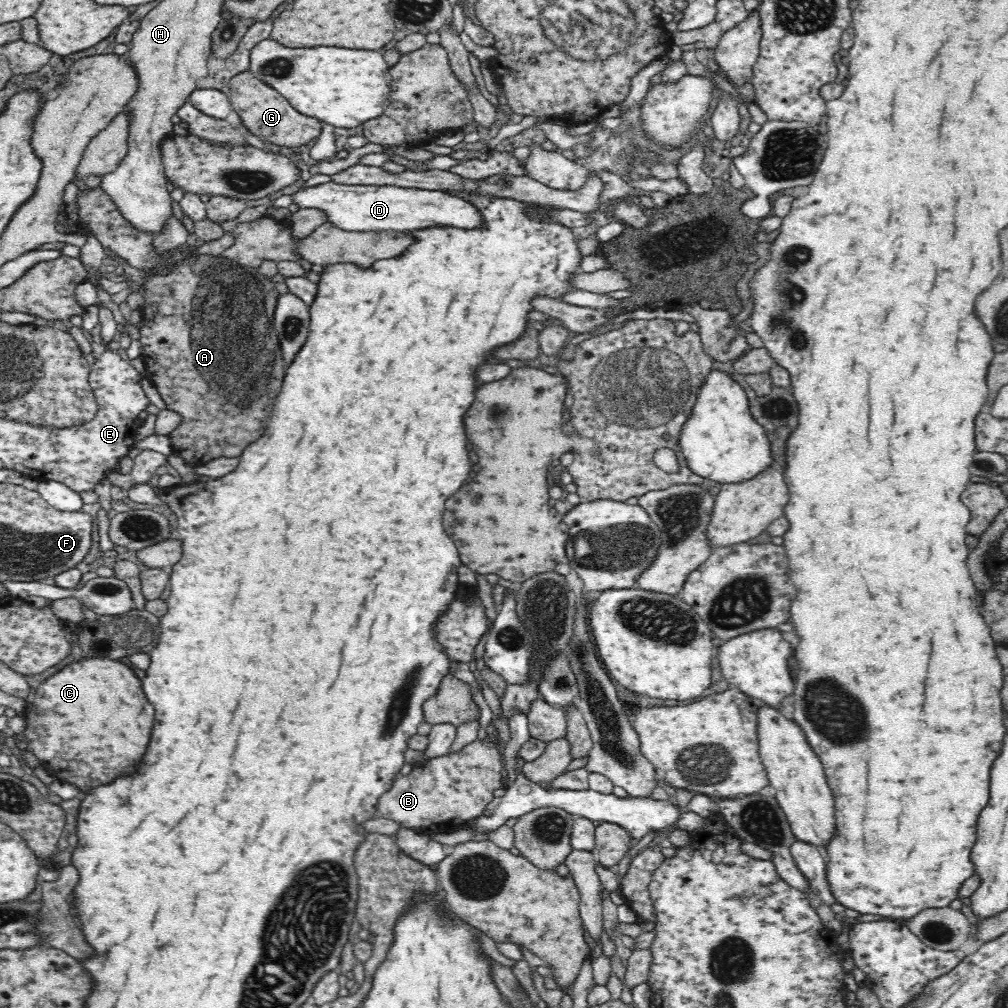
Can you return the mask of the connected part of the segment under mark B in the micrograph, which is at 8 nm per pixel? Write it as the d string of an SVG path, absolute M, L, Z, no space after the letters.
M497 734L494 740L487 737L483 742L476 739L457 752L448 753L438 758L427 759L413 766L408 775L398 775L394 778L391 789L381 794L377 804L378 815L402 825L405 828L427 828L431 833L456 830L469 826L474 818L482 816L486 806L494 800L494 790L502 785L502 755L496 746Z

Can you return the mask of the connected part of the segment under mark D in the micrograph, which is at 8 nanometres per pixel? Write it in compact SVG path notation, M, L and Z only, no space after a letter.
M330 181L300 189L292 195L300 209L320 210L339 229L352 232L391 231L406 232L430 226L454 226L459 229L483 227L478 207L448 191L402 188L394 185L347 185Z

